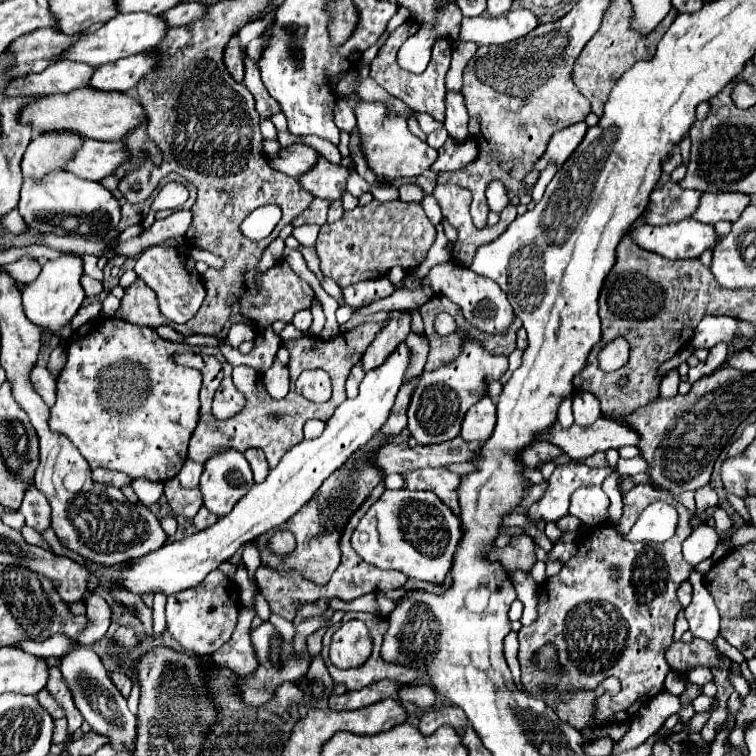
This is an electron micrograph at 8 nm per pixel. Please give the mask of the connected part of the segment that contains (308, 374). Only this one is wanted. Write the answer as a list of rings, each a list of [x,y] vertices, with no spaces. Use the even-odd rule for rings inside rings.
[[[305,370],[297,382],[295,382],[297,394],[313,400],[313,402],[325,402],[331,396],[331,382],[329,374],[325,370]]]

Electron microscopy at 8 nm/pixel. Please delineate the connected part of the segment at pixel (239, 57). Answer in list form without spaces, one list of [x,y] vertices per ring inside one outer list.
[[[233,36],[229,46],[225,46],[225,64],[237,82],[243,82],[245,78],[245,56],[245,50],[239,46],[239,36]]]

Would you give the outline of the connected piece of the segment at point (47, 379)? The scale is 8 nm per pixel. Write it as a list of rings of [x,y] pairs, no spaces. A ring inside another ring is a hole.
[[[33,366],[29,378],[31,378],[33,390],[35,390],[37,394],[41,394],[41,398],[43,398],[47,404],[53,404],[53,402],[55,402],[55,378],[47,372],[47,368]]]

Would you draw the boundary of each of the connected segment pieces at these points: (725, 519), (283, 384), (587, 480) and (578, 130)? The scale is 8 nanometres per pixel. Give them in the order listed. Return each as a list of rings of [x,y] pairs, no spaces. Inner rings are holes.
[[[719,506],[713,508],[713,524],[715,524],[715,528],[717,528],[719,534],[727,534],[727,530],[733,528],[733,520],[731,520],[729,514],[727,514],[723,508],[719,508]]]
[[[275,360],[273,368],[267,374],[263,374],[263,384],[265,384],[265,390],[273,398],[277,398],[277,400],[285,398],[287,392],[289,392],[289,372],[287,372],[287,366],[283,366],[283,364],[279,364]]]
[[[563,464],[557,466],[555,472],[549,478],[547,492],[541,500],[537,500],[529,508],[529,518],[537,522],[543,518],[545,522],[557,522],[565,514],[569,514],[571,494],[573,490],[581,486],[599,486],[607,476],[611,468],[589,468],[585,464]]]
[[[577,122],[573,126],[567,126],[559,132],[555,132],[547,144],[545,154],[539,158],[535,168],[527,178],[525,178],[525,186],[533,187],[535,185],[535,175],[539,176],[542,170],[545,170],[549,164],[553,166],[563,166],[563,162],[573,154],[573,150],[581,144],[581,138],[585,136],[587,124],[585,122]]]

